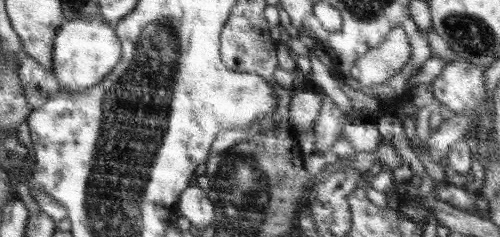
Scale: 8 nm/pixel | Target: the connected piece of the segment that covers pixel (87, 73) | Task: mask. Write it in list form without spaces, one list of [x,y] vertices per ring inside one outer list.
[[[76,17],[64,21],[55,36],[52,50],[53,75],[59,89],[66,91],[90,90],[112,72],[123,55],[118,32],[100,17]]]

